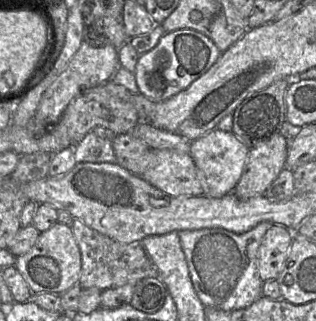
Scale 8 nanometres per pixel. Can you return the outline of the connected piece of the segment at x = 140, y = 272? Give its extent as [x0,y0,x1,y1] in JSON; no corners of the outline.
[72,219,155,291]

